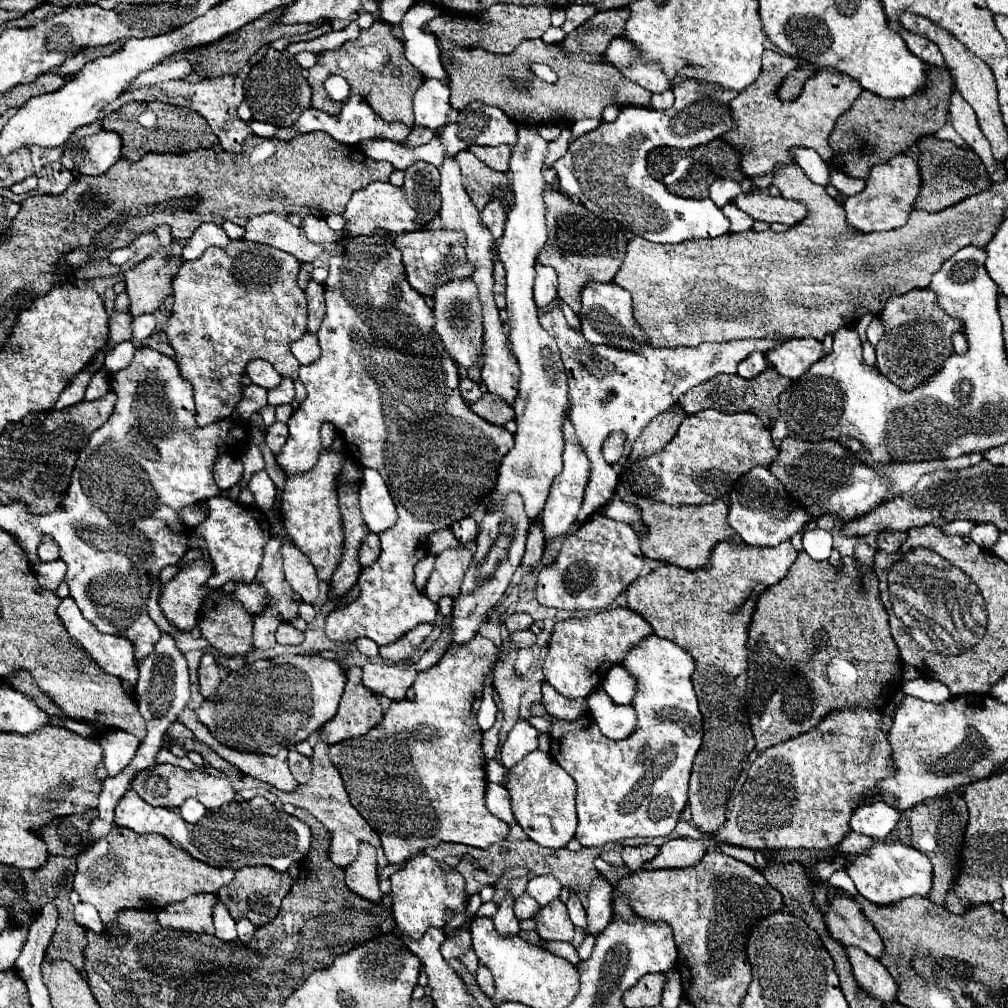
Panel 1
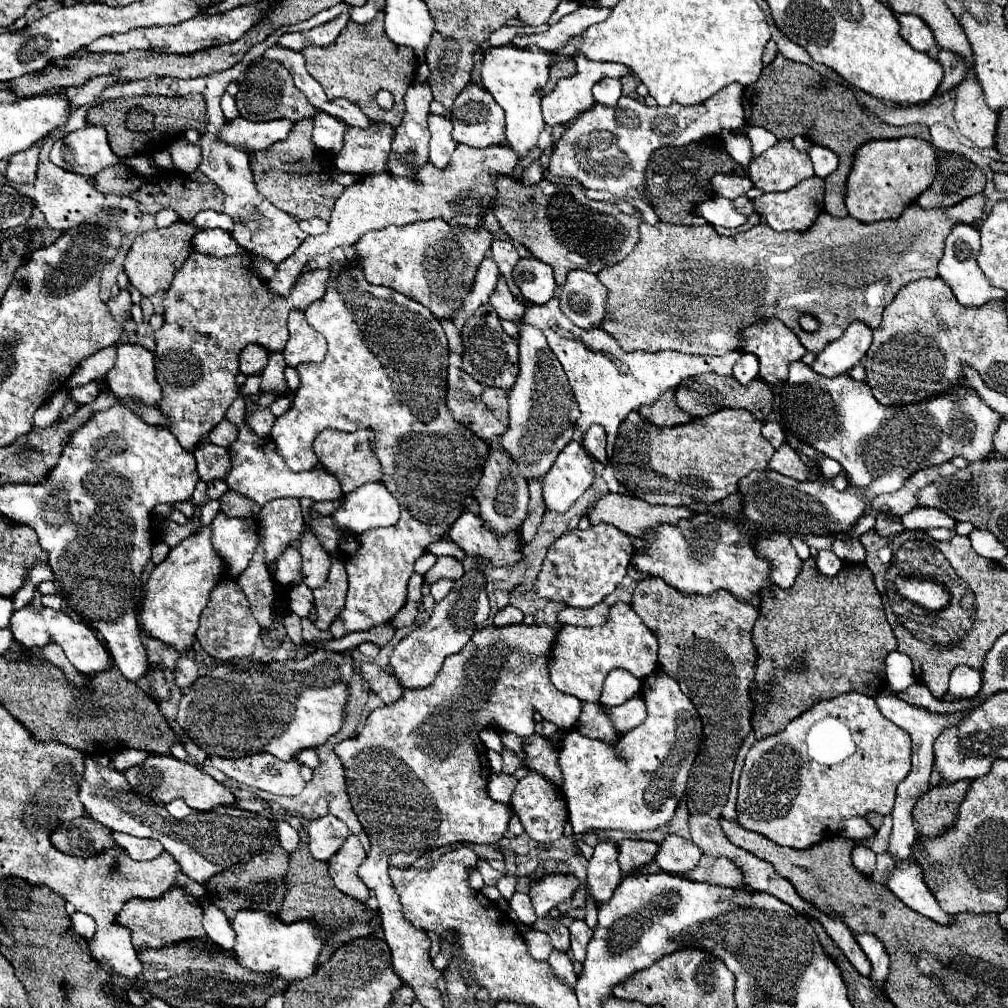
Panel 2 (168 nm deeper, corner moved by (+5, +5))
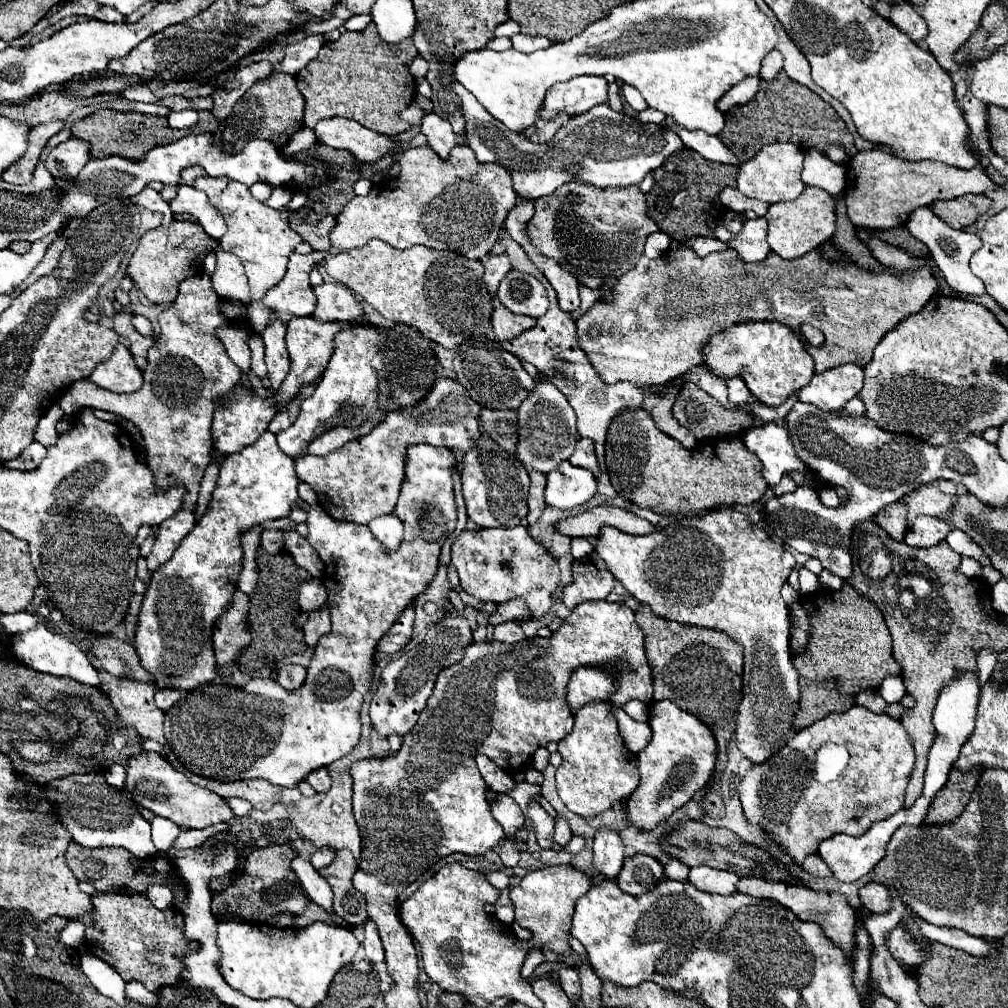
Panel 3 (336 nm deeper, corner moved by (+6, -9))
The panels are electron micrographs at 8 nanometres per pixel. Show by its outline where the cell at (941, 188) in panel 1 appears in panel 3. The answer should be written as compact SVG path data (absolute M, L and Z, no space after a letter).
M964 195L950 201L936 201L930 209L952 229L966 229L990 209L992 201L986 195Z

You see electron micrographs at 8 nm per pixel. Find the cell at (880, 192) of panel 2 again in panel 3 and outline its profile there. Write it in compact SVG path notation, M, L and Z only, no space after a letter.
M882 149L862 151L854 155L846 167L846 175L848 217L854 227L866 227L872 231L904 225L914 209L926 207L938 199L954 199L966 193L996 191L996 183L986 177L982 165L972 169L956 169L940 161L906 161Z

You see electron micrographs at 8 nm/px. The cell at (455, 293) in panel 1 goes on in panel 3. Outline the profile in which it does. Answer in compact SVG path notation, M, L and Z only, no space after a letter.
M490 255L484 261L484 283L492 297L498 293L498 285L508 271L510 271L510 261L506 255Z

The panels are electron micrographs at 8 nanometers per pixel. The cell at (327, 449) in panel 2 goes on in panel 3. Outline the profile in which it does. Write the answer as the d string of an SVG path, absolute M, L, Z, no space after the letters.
M436 379L432 391L422 403L418 403L418 407L390 411L386 421L376 425L368 435L348 441L324 457L304 455L296 459L296 473L304 483L312 485L312 489L318 493L318 503L330 517L366 525L376 515L394 511L400 483L404 479L408 445L430 443L466 453L476 447L480 435L480 405L470 399L468 391L458 381Z

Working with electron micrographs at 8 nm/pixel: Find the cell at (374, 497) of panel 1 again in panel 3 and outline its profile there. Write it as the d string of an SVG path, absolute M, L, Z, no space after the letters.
M390 513L390 515L380 515L380 517L372 519L372 521L368 523L368 529L370 529L372 535L374 535L380 543L384 543L388 549L398 547L400 541L402 541L402 523L400 523L400 519L398 519L394 513Z

